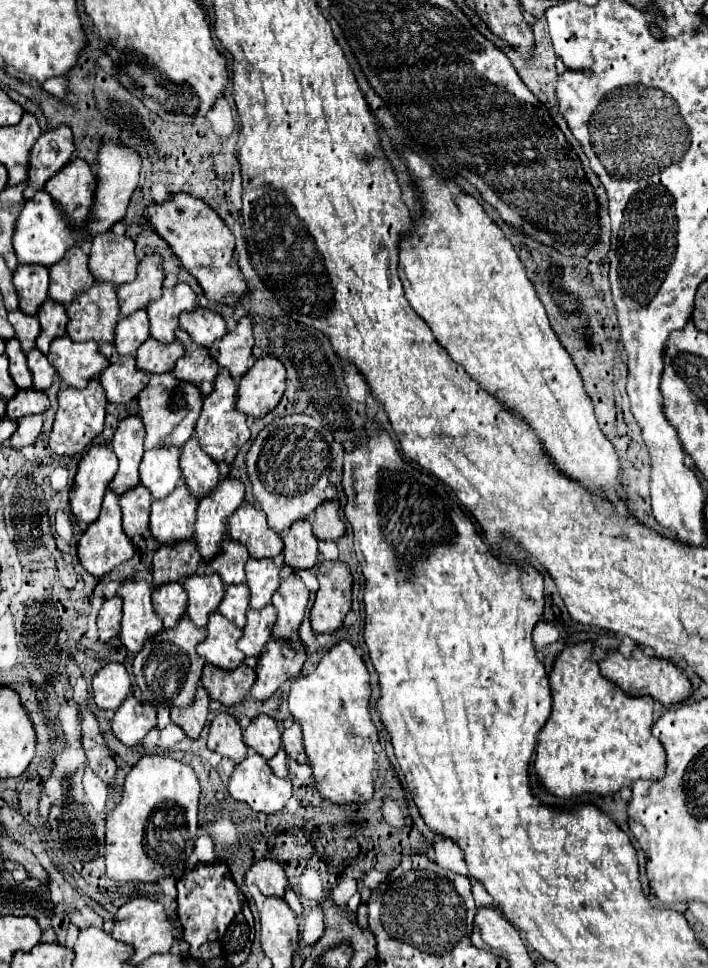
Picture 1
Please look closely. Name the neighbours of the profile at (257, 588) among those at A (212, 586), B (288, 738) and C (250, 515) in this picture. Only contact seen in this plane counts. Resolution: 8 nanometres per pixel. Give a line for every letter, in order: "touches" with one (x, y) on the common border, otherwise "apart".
A: apart
B: apart
C: touches (260, 558)

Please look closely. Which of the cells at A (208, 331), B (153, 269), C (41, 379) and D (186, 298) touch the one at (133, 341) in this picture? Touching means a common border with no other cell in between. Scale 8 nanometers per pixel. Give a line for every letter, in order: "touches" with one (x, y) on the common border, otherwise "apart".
A: apart
B: touches (134, 312)
C: apart
D: touches (148, 322)

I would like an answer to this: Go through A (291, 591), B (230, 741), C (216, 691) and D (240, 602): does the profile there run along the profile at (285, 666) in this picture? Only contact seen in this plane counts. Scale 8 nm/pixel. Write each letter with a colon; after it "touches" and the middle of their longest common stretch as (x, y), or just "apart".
A: touches (280, 639)
B: apart
C: touches (254, 681)
D: apart

